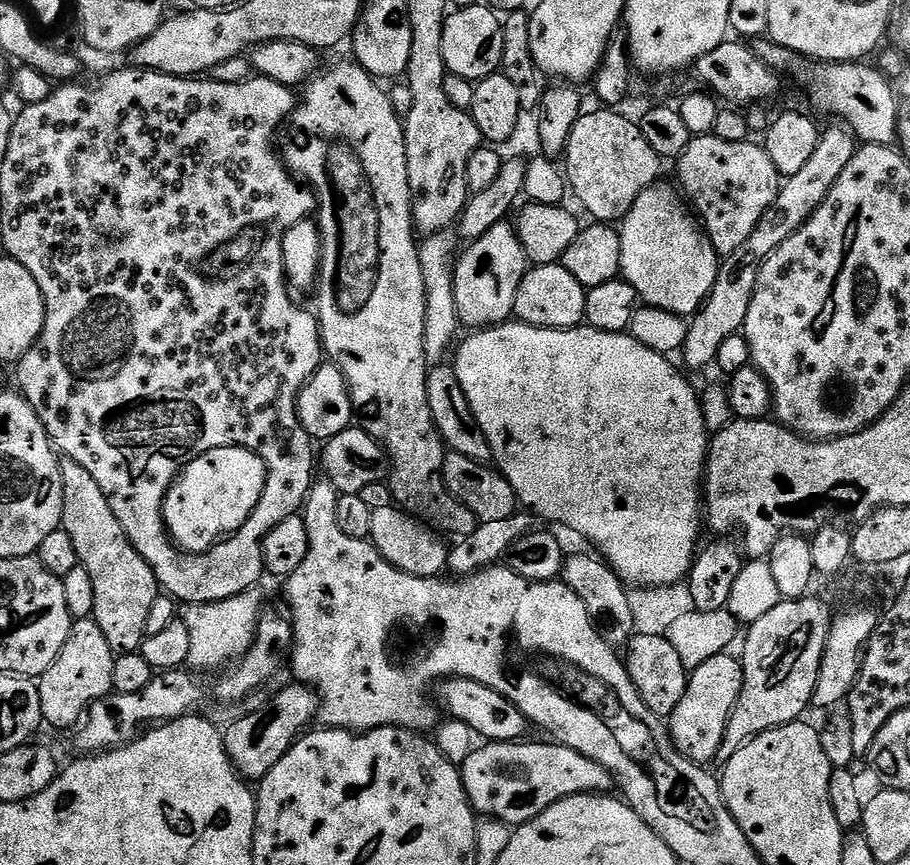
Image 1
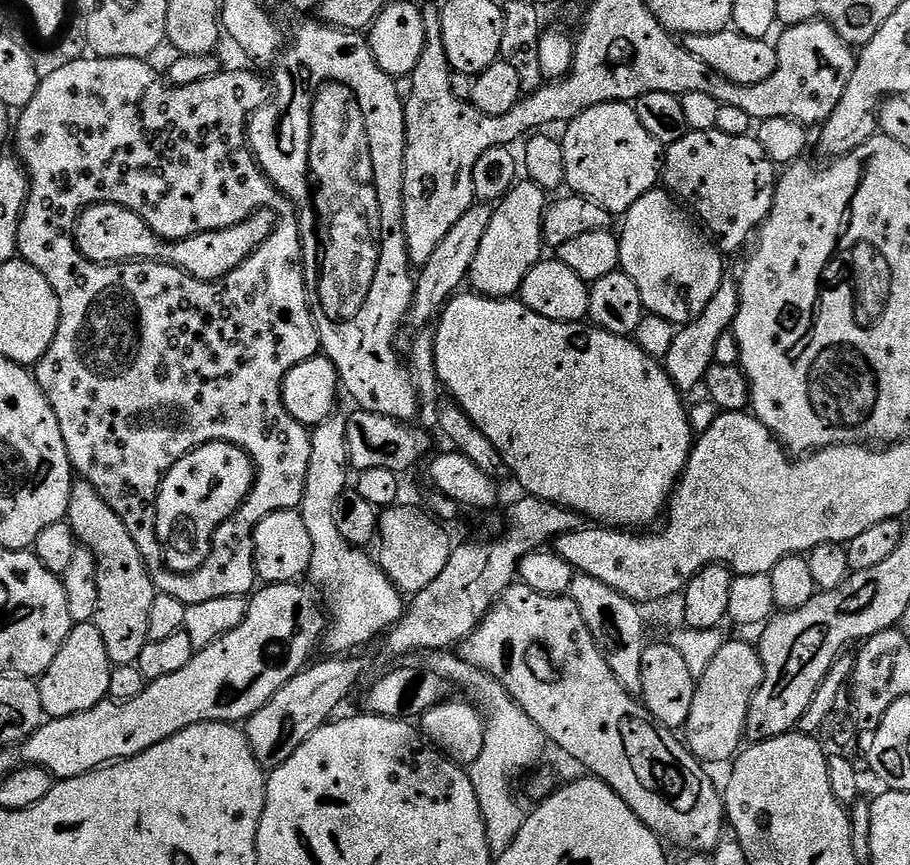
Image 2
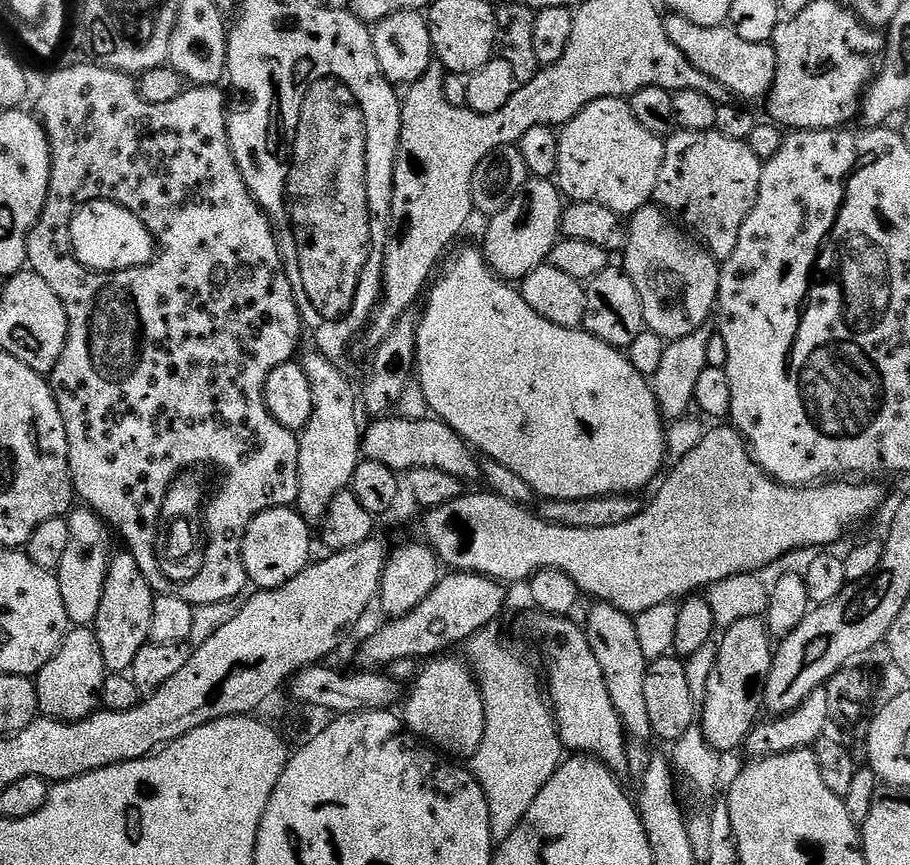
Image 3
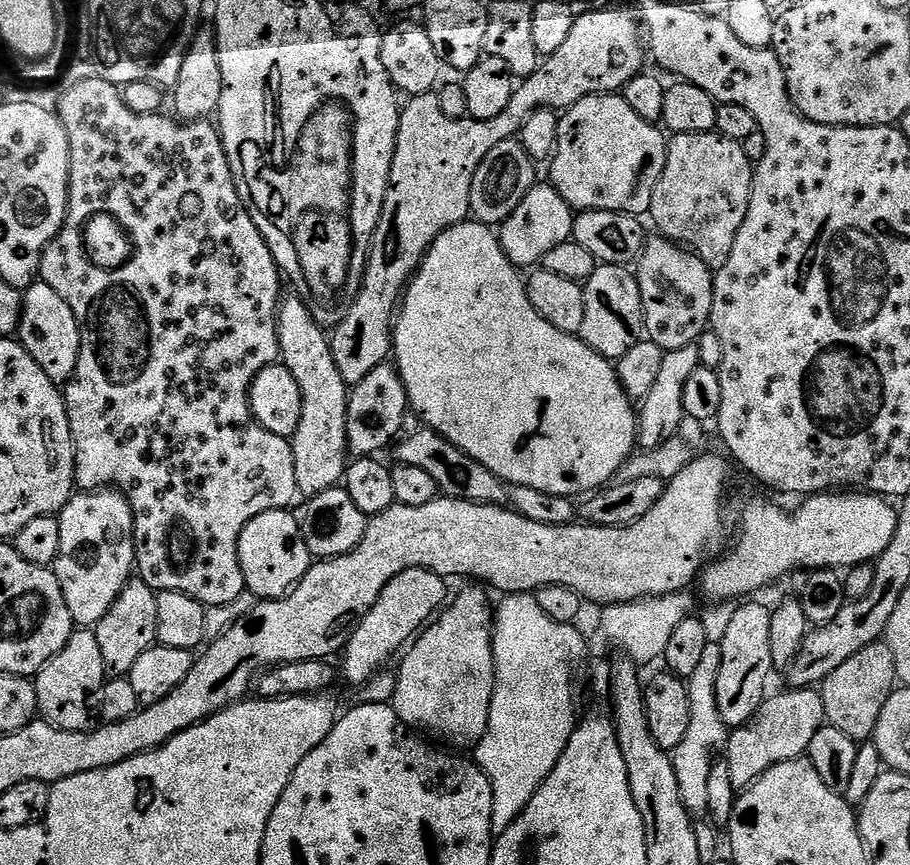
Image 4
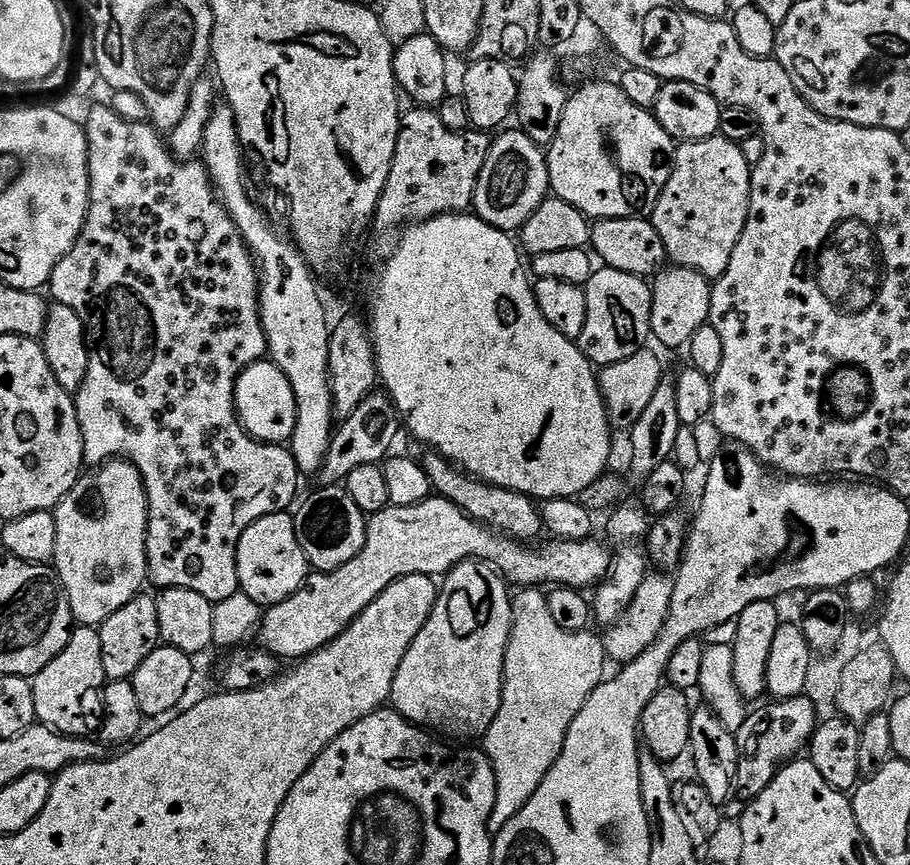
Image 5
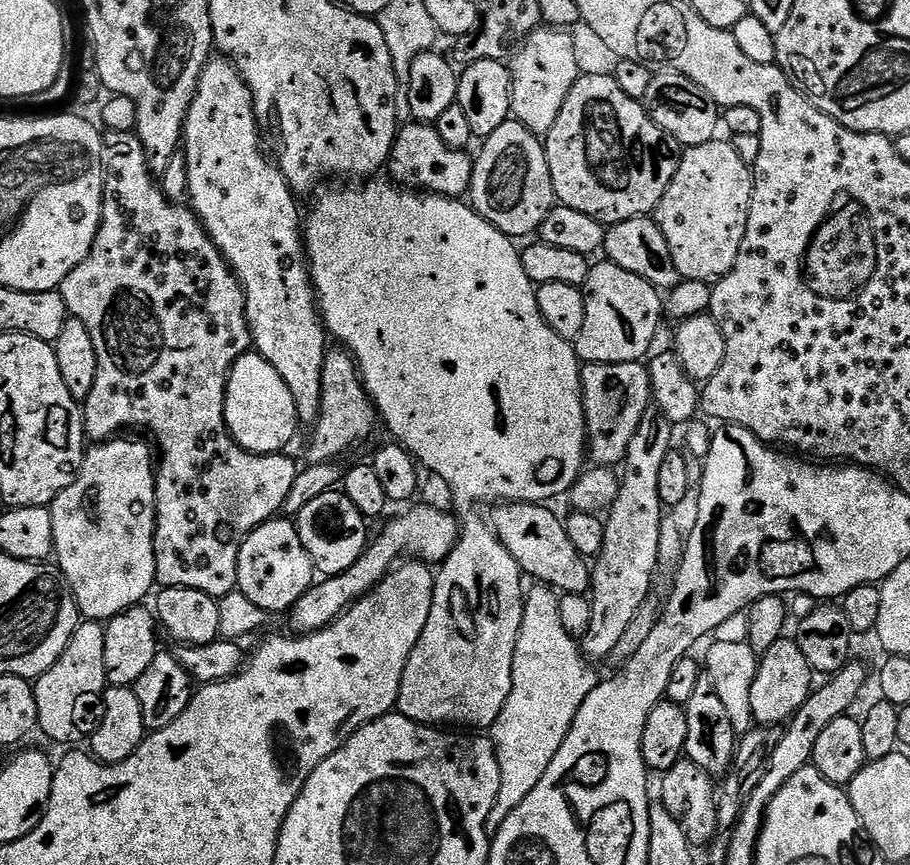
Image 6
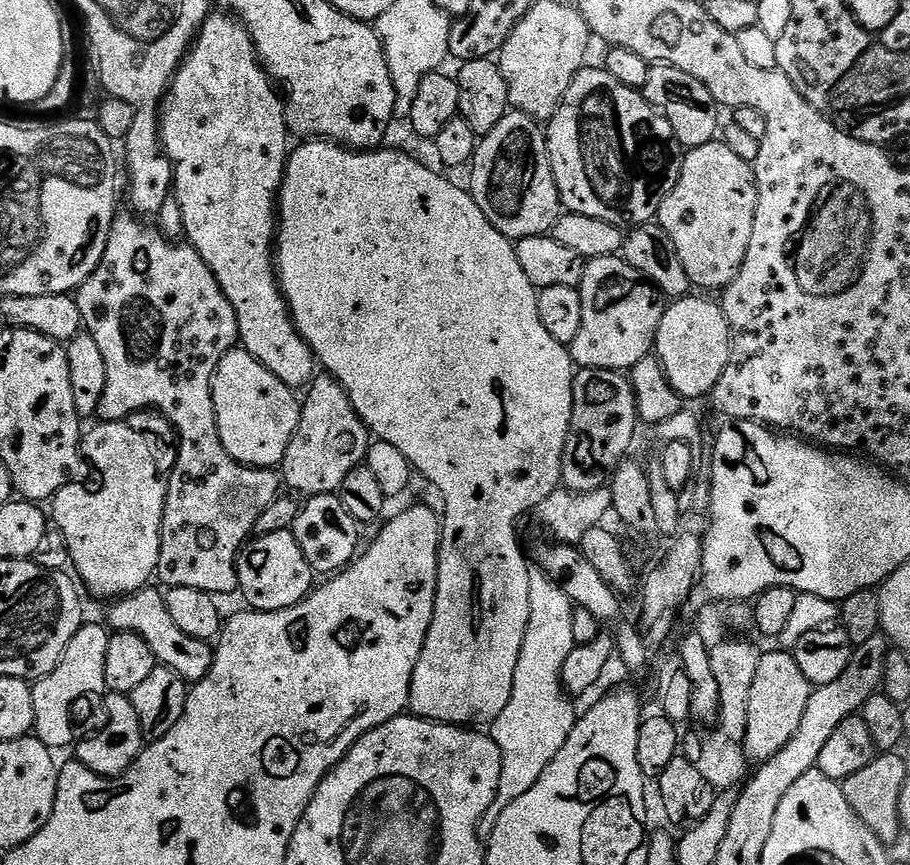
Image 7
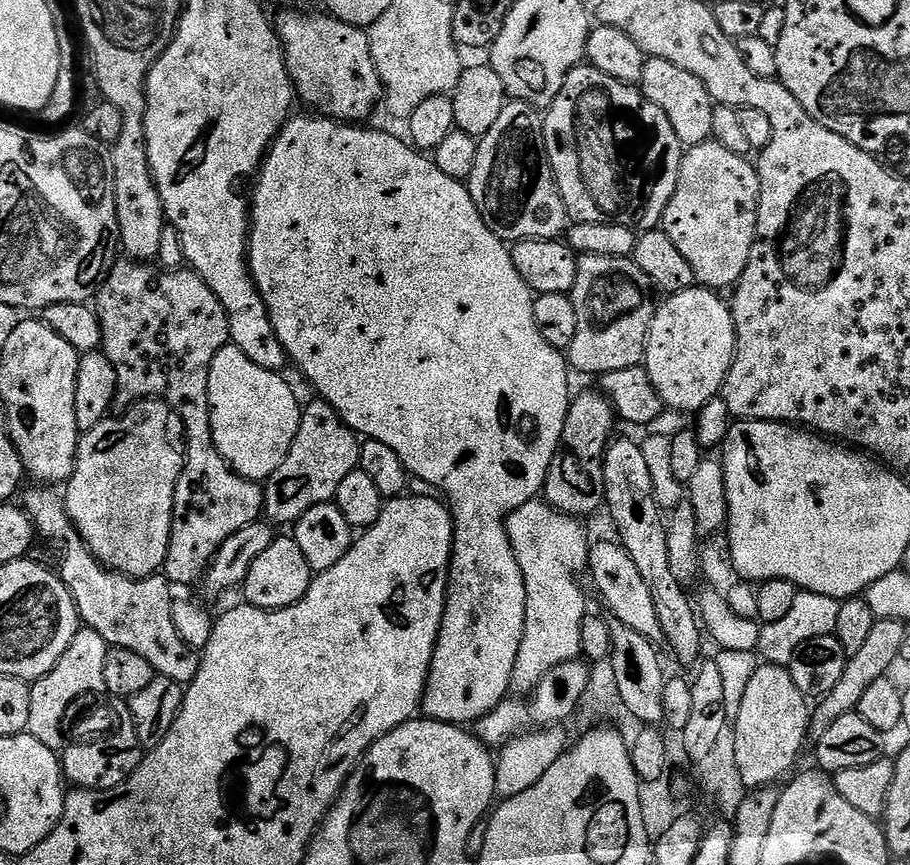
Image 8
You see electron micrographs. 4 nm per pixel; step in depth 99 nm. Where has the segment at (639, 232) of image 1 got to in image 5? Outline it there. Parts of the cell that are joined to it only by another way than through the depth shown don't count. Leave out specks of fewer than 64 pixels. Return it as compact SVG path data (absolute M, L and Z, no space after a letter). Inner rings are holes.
M665 267L651 281L652 313L650 326L652 336L668 348L683 349L698 334L703 324L708 323L712 284L702 274L689 268Z

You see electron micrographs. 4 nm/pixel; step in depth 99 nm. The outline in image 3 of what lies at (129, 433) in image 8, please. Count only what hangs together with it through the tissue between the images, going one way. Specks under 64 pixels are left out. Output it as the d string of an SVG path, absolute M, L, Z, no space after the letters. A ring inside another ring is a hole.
M87 506L77 507L67 521L70 526L70 546L66 548L66 558L58 569L62 606L66 606L66 614L73 625L92 626L96 623L98 606L102 606L104 587L112 566L114 532L103 518Z

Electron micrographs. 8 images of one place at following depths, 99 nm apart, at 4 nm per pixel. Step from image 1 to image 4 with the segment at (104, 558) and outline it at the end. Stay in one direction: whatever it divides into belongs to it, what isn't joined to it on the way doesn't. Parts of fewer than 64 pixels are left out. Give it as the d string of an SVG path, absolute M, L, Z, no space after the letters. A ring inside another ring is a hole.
M139 578L128 581L128 585L118 594L114 606L94 625L98 647L102 650L105 673L112 678L126 678L134 670L134 662L146 654L157 643L158 602L156 592Z

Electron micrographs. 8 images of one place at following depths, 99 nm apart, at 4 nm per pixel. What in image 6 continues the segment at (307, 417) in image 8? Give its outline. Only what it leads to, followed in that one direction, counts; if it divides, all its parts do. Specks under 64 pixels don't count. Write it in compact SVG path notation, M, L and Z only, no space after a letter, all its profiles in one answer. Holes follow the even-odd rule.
M330 350L322 362L322 402L315 424L311 425L312 437L308 440L308 460L314 464L339 461L375 424L378 413L364 382L360 379L360 369L347 350Z

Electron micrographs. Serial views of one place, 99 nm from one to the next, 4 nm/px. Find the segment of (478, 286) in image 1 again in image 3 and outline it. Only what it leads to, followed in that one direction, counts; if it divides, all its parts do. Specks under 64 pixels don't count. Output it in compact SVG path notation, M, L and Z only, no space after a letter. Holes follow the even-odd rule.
M532 178L517 194L514 202L497 216L487 221L488 233L484 236L482 251L488 267L501 280L519 282L548 263L550 250L562 239L560 219L564 216L565 197L559 187L548 178Z

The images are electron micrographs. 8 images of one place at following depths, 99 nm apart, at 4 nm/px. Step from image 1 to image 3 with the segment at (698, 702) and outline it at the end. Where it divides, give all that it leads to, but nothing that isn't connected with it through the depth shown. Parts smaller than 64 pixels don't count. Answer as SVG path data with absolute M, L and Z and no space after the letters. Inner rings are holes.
M757 617L738 621L723 636L724 641L719 641L716 649L716 661L706 694L702 697L702 727L704 736L716 751L727 754L735 748L745 747L749 734L761 719L764 687L772 669L774 644L765 621Z

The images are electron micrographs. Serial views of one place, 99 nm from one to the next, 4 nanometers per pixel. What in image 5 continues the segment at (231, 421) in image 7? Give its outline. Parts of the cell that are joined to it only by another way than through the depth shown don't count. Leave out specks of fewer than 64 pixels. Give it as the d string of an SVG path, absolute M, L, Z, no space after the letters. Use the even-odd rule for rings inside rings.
M265 358L250 365L236 383L236 413L240 424L248 435L264 444L287 445L294 434L296 425L296 403L294 390L286 382L286 374L278 370L271 359Z

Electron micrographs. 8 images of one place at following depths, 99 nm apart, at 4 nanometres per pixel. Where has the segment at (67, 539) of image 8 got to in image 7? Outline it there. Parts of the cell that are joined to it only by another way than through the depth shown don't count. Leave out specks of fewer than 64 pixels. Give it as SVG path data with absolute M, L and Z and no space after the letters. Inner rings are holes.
M149 586L140 589L139 592L131 592L129 596L119 597L113 603L116 605L108 612L107 623L117 632L138 634L144 639L146 646L150 646L150 650L163 667L174 670L188 681L189 685L197 684L199 680L206 678L206 674L210 674L214 655L213 645L207 640L190 638L190 634L182 634L182 629L174 623L174 618L170 618L165 593L159 587L155 587Z

